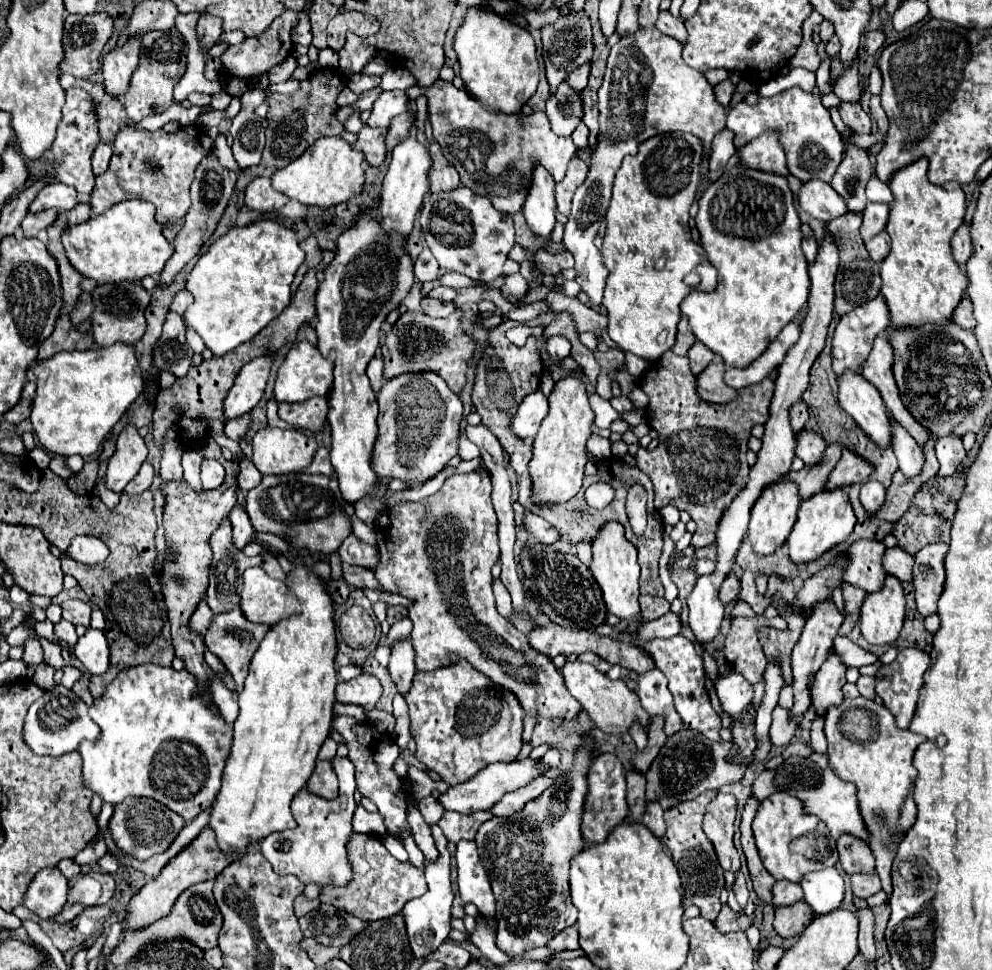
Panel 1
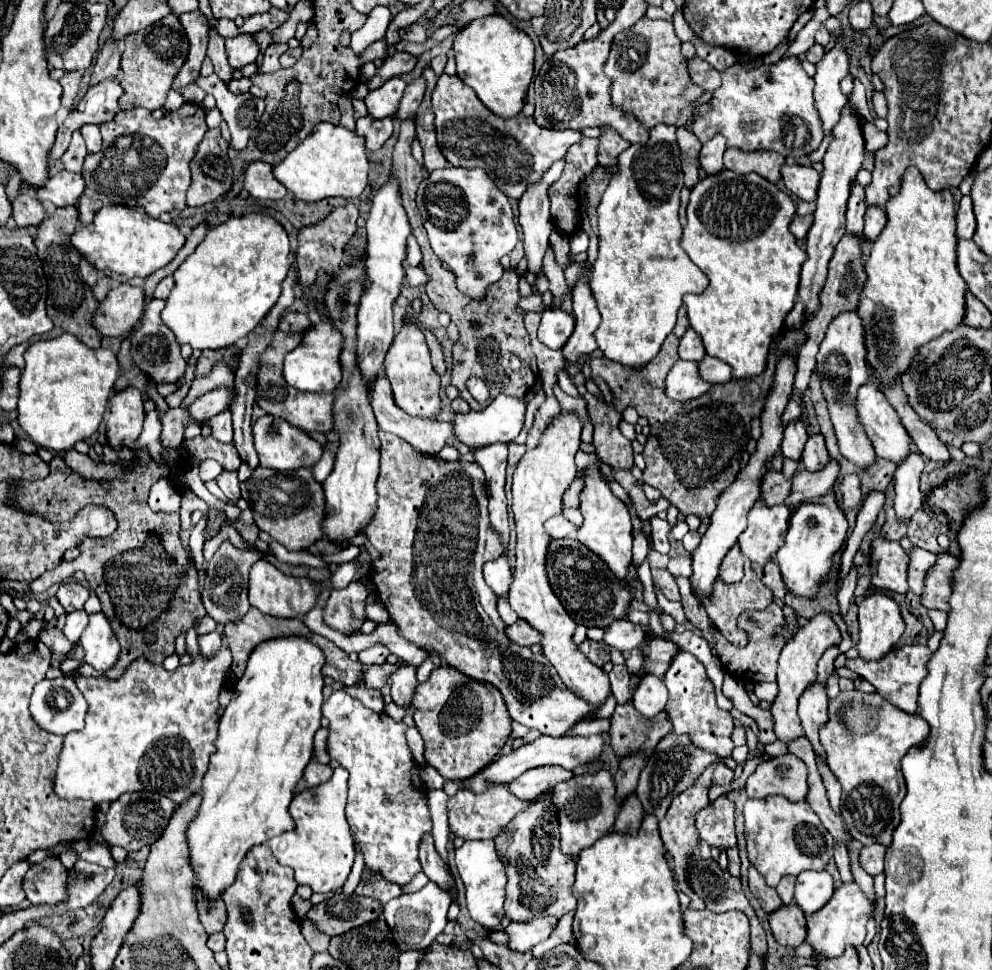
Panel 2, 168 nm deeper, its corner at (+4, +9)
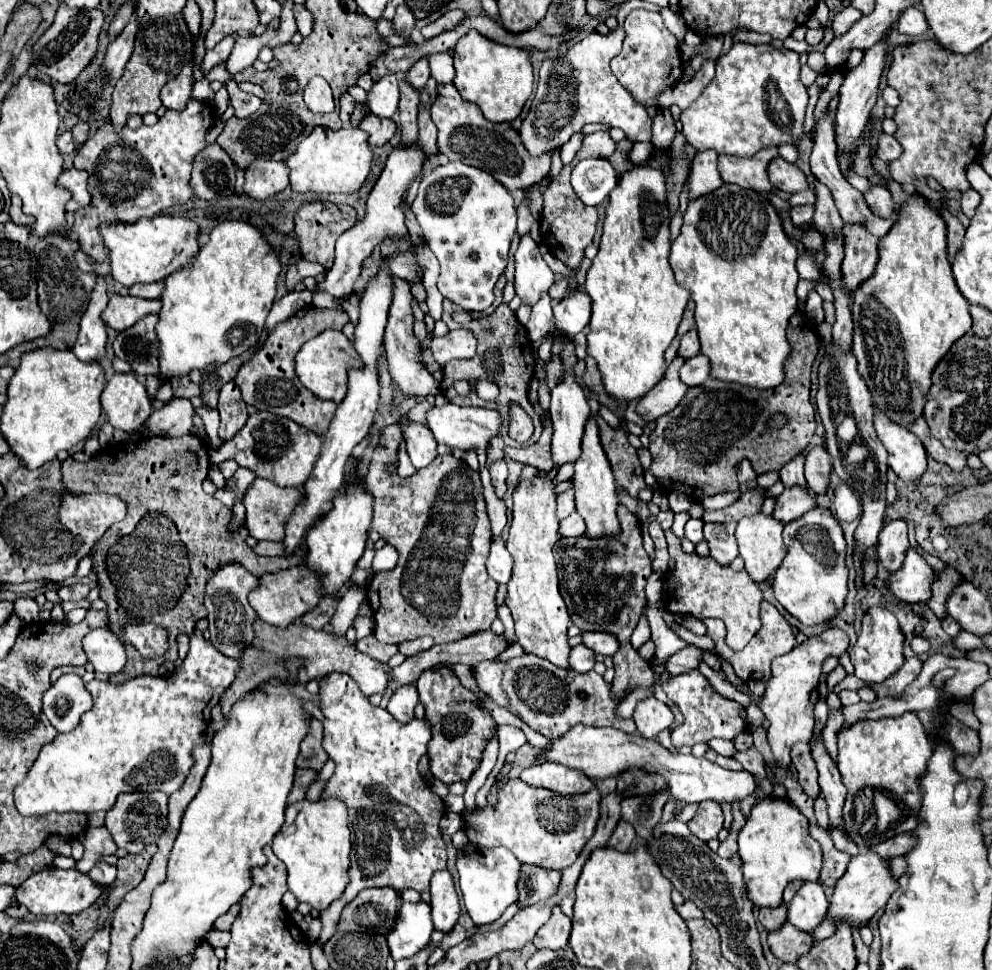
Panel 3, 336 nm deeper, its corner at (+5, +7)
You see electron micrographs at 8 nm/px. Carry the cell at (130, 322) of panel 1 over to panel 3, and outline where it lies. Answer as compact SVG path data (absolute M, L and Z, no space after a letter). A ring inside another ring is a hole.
M110 293L108 307L102 313L102 321L110 329L120 333L126 327L132 327L144 315L158 313L160 307L162 307L162 303L158 299L140 299L140 297L132 297L132 295Z

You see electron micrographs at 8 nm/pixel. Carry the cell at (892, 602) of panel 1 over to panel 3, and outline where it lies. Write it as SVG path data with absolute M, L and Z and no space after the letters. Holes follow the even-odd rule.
M880 605L870 607L862 619L862 631L858 635L858 641L850 651L856 677L860 677L862 681L868 681L868 683L884 681L886 677L890 677L892 673L896 673L902 667L902 663L904 663L902 647L904 647L904 633L898 625L896 615Z

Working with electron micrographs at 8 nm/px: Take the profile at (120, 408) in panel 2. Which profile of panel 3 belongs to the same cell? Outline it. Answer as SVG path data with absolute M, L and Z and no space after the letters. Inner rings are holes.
M116 373L102 391L102 409L114 429L136 433L152 413L148 393L134 373Z

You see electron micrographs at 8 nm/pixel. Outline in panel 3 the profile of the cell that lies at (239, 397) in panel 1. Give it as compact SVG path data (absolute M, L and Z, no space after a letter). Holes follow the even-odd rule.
M174 399L166 407L152 411L146 425L160 437L190 435L194 429L196 409L190 399Z

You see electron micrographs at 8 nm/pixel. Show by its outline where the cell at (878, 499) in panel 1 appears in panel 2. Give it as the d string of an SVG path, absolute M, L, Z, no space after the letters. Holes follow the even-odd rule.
M869 493L869 497L865 499L859 515L857 515L857 523L855 523L855 529L851 533L851 537L847 539L847 547L843 551L843 557L841 557L841 579L845 573L849 573L851 565L853 565L853 557L861 545L861 539L863 535L873 527L875 519L877 519L877 513L881 511L881 507L885 505L885 493Z

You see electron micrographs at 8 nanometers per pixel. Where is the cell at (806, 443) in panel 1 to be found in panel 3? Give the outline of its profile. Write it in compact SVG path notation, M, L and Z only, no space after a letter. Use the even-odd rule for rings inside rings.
M816 445L806 455L806 483L814 493L826 493L832 471L832 459L822 445Z

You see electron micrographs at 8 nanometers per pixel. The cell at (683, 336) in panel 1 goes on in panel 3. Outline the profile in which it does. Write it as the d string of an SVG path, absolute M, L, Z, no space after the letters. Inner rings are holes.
M690 301L688 305L686 305L686 309L684 309L684 315L682 315L682 323L680 323L680 327L678 327L678 337L682 337L688 329L692 329L694 327L694 303Z

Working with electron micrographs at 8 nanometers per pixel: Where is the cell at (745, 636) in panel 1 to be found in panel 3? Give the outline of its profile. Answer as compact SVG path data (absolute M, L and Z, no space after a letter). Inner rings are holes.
M762 601L760 617L762 617L762 629L752 637L752 641L742 651L732 651L726 645L726 627L724 627L724 623L720 619L704 619L704 625L708 629L708 637L716 645L718 657L726 659L734 667L734 671L736 671L736 675L740 679L744 679L744 681L764 681L766 683L770 679L770 661L774 657L778 657L778 655L784 655L784 653L792 651L794 645L796 645L796 641L794 641L794 633L790 629L788 621L778 613L778 609L772 603Z

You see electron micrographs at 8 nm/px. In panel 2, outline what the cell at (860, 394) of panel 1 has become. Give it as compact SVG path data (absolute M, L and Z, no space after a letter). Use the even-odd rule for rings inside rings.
M867 381L859 389L859 393L857 393L857 411L859 411L859 421L863 423L865 433L869 435L877 457L889 459L889 461L893 461L897 465L903 463L907 459L907 455L911 453L911 437L909 437L907 429L901 425L897 411L889 405L883 391L873 381Z

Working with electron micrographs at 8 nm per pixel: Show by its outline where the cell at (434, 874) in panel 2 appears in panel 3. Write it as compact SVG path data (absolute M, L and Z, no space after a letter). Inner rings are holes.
M436 871L430 881L430 893L432 893L432 921L434 927L448 933L460 915L458 895L454 889L452 875L448 871Z

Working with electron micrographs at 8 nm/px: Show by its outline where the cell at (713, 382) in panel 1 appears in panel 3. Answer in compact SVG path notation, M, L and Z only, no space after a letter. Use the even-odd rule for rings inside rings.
M676 355L670 369L660 379L660 383L656 383L656 387L652 387L652 391L648 391L648 395L644 395L644 399L640 399L636 411L644 417L644 421L656 421L658 417L666 415L688 393L688 385L680 383L682 365L684 365L684 357Z

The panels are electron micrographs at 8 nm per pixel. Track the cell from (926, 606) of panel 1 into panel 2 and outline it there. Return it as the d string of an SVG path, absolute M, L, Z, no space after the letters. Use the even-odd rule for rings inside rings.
M949 553L937 555L937 565L925 577L925 593L921 595L921 603L927 609L941 609L949 611L949 595L951 595L951 579L953 571L957 569L957 559Z

